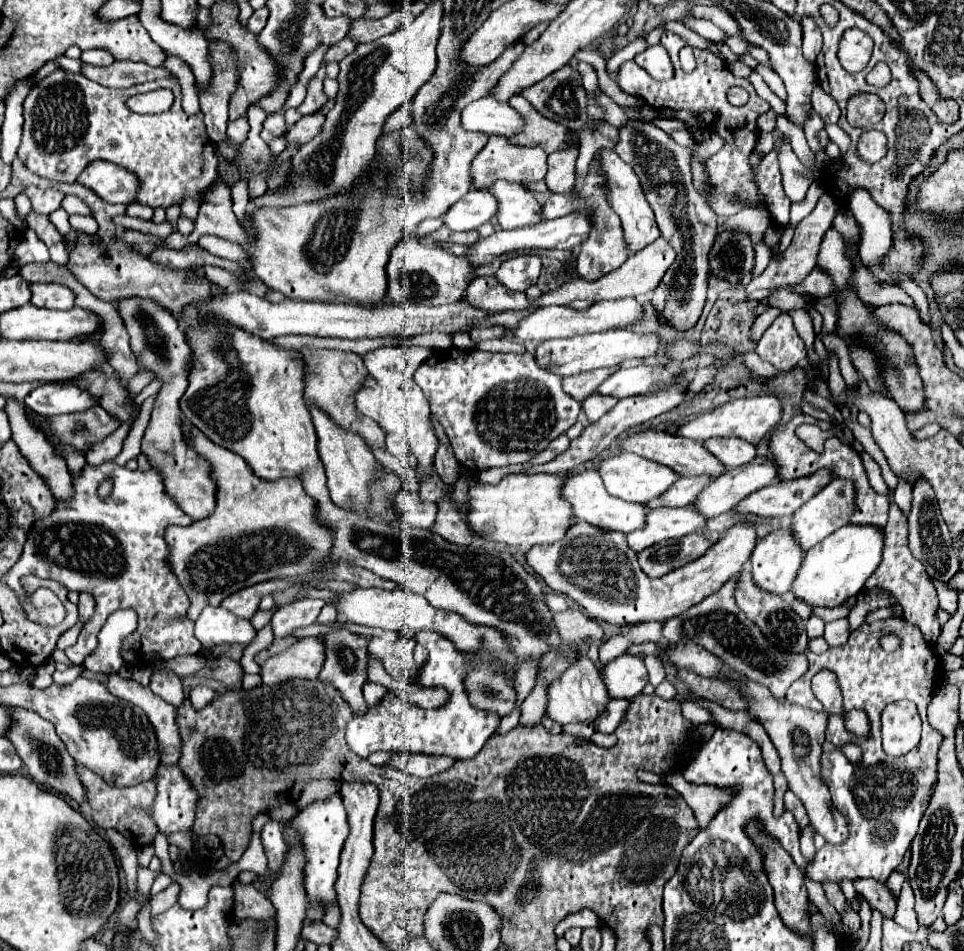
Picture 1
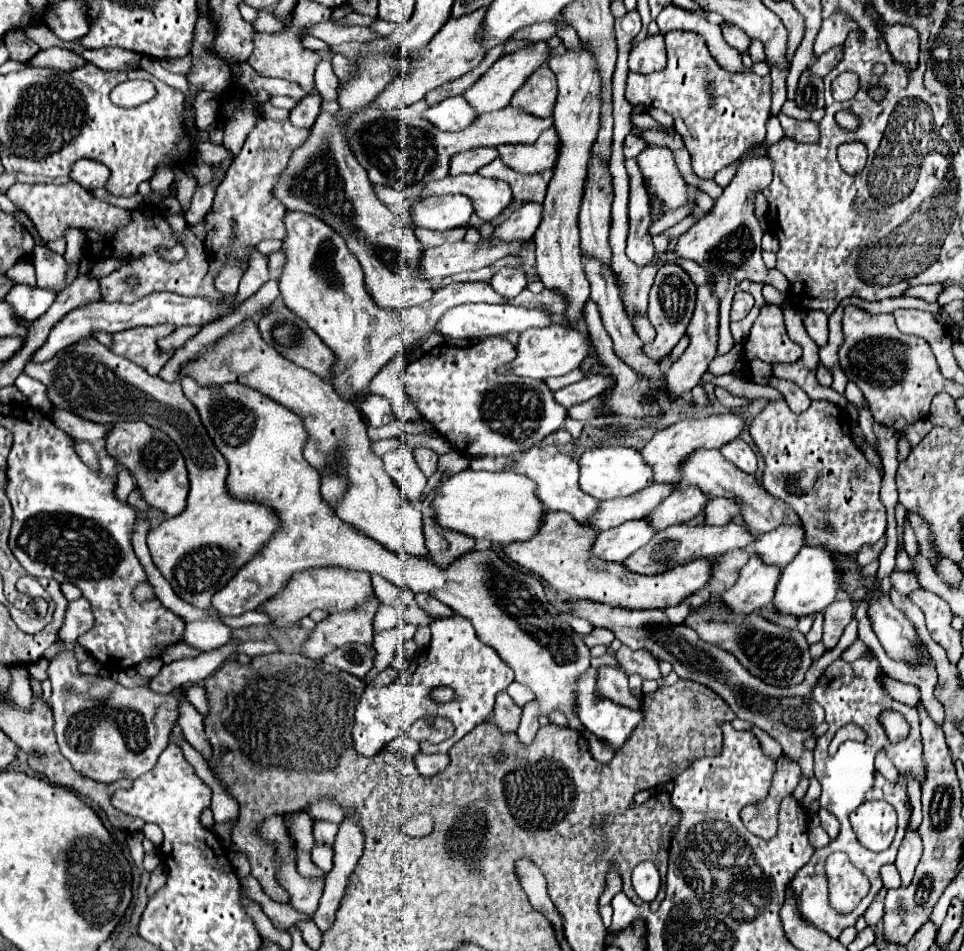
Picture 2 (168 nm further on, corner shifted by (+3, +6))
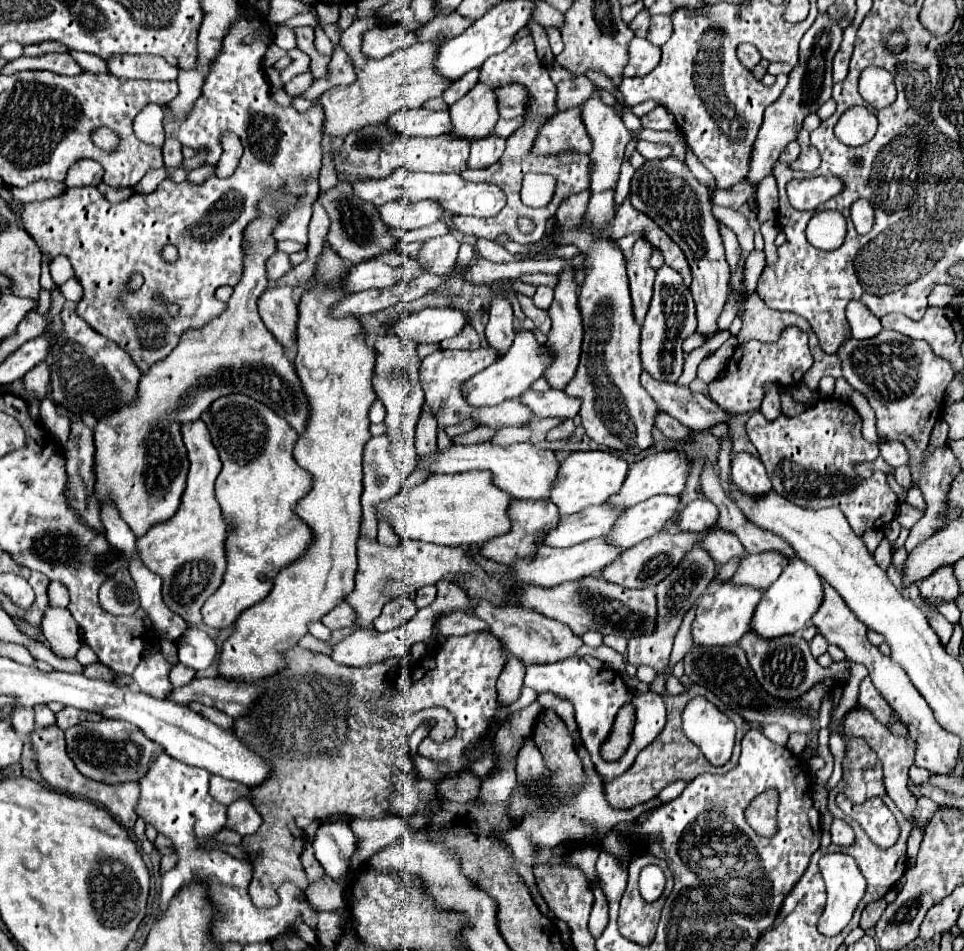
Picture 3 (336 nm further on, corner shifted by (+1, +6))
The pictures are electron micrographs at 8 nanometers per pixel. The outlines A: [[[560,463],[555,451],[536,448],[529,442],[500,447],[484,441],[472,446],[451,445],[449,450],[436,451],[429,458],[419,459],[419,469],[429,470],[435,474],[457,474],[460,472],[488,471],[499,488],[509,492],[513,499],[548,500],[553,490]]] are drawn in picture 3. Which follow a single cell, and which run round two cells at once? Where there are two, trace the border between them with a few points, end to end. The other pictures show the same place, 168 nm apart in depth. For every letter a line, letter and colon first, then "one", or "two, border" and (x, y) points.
A: one

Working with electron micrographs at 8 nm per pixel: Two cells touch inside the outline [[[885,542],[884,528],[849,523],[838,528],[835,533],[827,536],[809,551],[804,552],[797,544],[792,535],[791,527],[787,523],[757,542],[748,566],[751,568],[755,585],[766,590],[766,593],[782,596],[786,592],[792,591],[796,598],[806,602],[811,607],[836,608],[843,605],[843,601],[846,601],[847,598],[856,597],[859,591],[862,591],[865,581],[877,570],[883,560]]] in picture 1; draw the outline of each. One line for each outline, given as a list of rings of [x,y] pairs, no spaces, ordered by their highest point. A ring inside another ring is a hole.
[[[787,523],[757,542],[748,566],[751,568],[756,586],[766,590],[766,593],[782,596],[791,591],[792,582],[795,581],[804,558],[805,552],[800,549],[800,545],[797,544],[795,537],[792,535],[791,527]]]
[[[846,524],[805,552],[805,558],[795,581],[792,594],[811,607],[836,608],[847,598],[856,597],[865,581],[883,560],[886,542],[884,528],[873,525]]]

